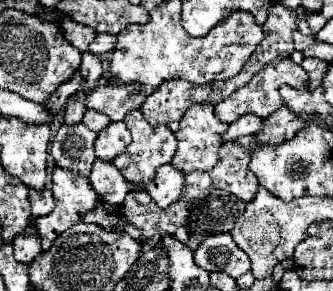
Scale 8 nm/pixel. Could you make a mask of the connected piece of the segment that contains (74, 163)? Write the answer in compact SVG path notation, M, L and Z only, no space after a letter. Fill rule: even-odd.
M82 123L72 127L62 125L54 137L50 153L58 167L88 177L92 163L96 161L94 141L96 133L84 127Z

